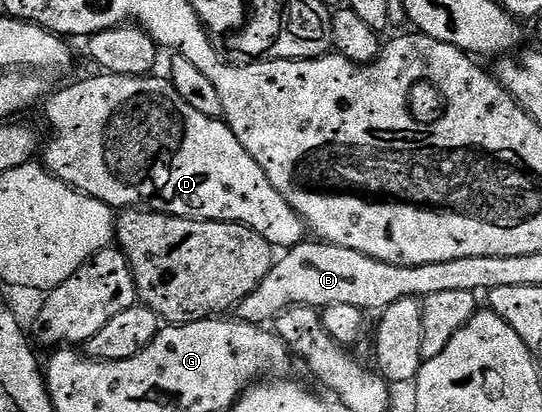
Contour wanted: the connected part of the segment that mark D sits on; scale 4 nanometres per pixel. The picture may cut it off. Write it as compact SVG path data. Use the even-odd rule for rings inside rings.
M99 73L96 76L96 79L83 79L46 100L51 144L48 147L46 144L41 159L52 175L113 209L146 205L152 211L186 219L243 223L261 233L275 249L290 249L304 242L303 218L273 189L261 165L245 153L241 141L237 141L223 119L210 119L205 113L197 113L177 93L170 78L155 79L154 74L125 77Z

